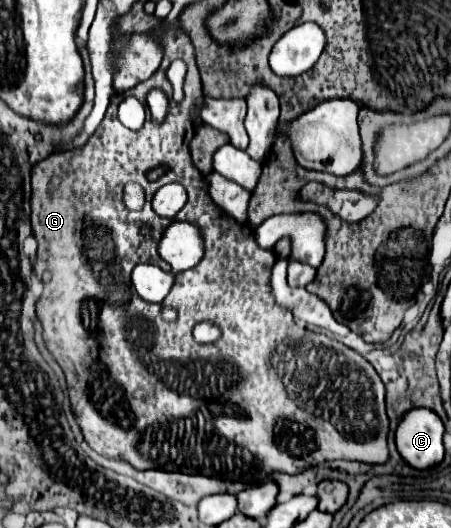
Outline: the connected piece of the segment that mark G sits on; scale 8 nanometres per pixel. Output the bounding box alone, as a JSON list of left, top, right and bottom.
[32,35,390,487]

